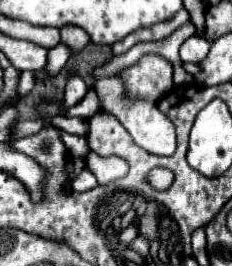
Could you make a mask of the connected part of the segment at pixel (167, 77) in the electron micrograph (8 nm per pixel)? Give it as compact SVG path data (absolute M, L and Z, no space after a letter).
M143 55L133 67L123 69L121 77L127 81L127 91L133 97L159 101L165 91L173 87L173 67L159 55Z

